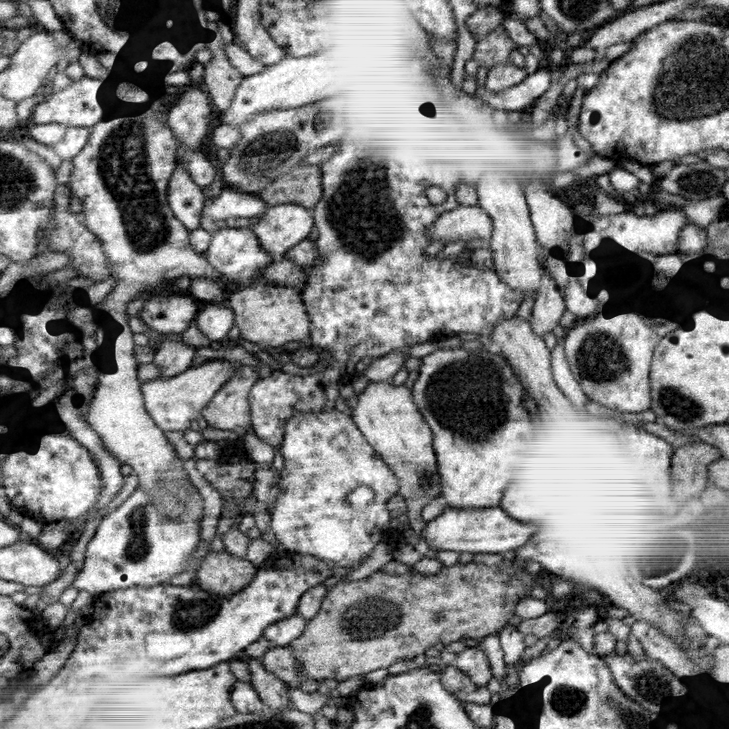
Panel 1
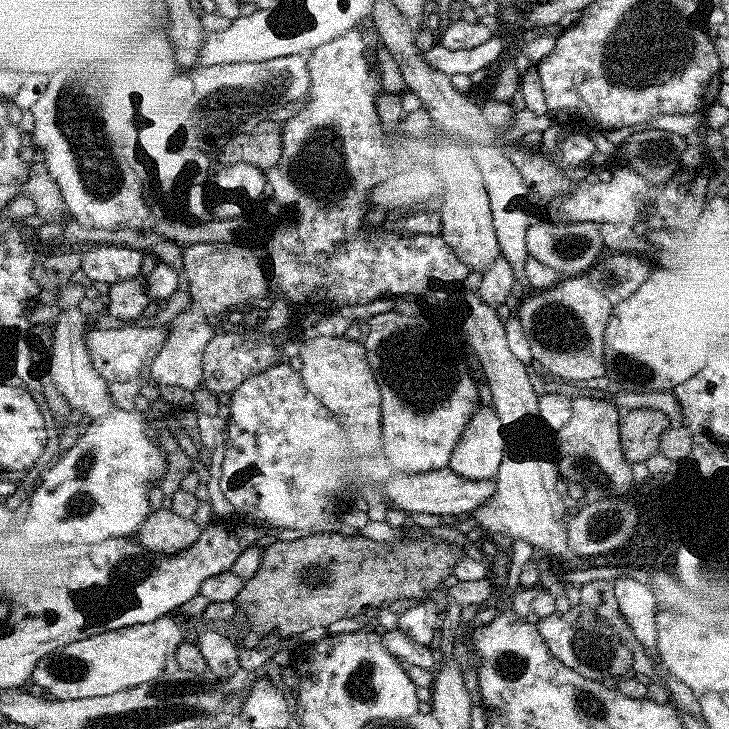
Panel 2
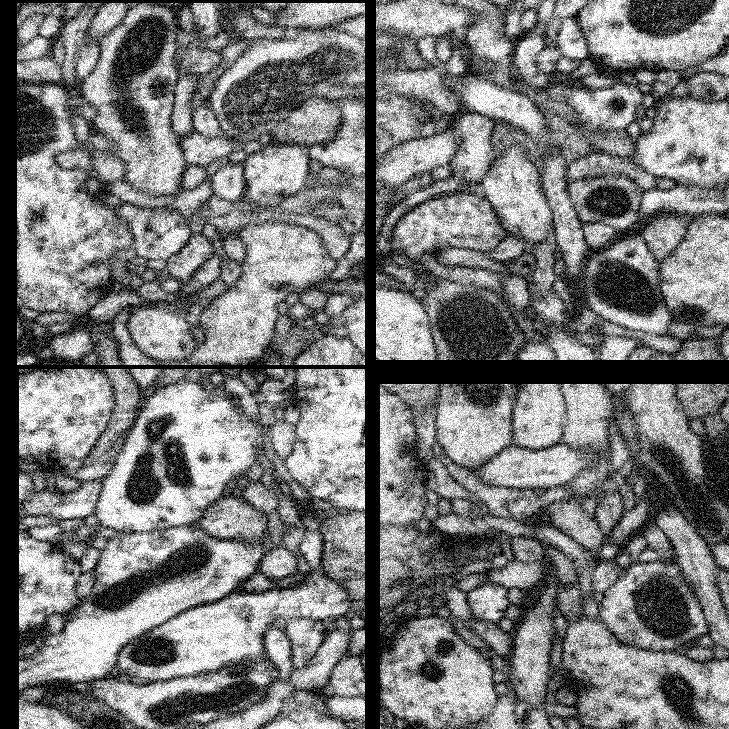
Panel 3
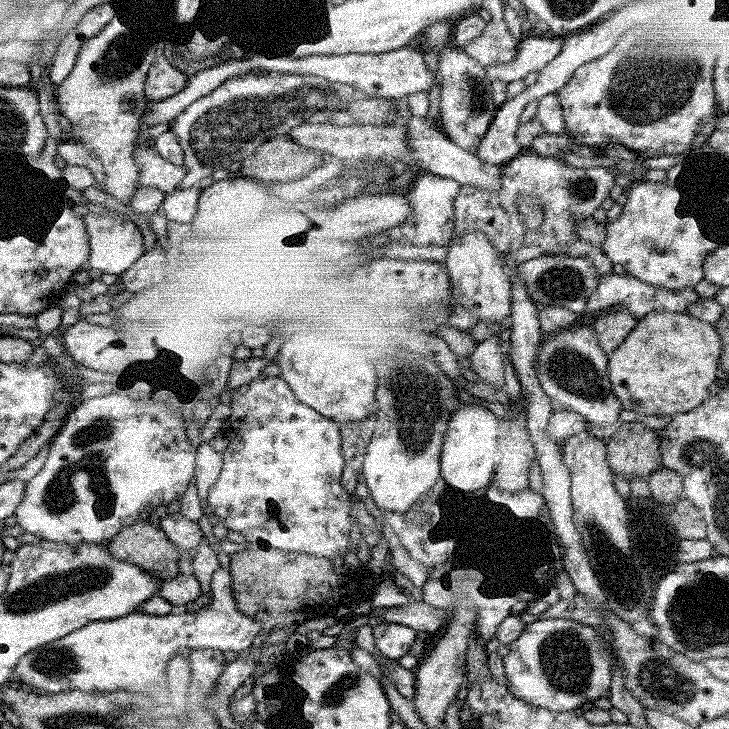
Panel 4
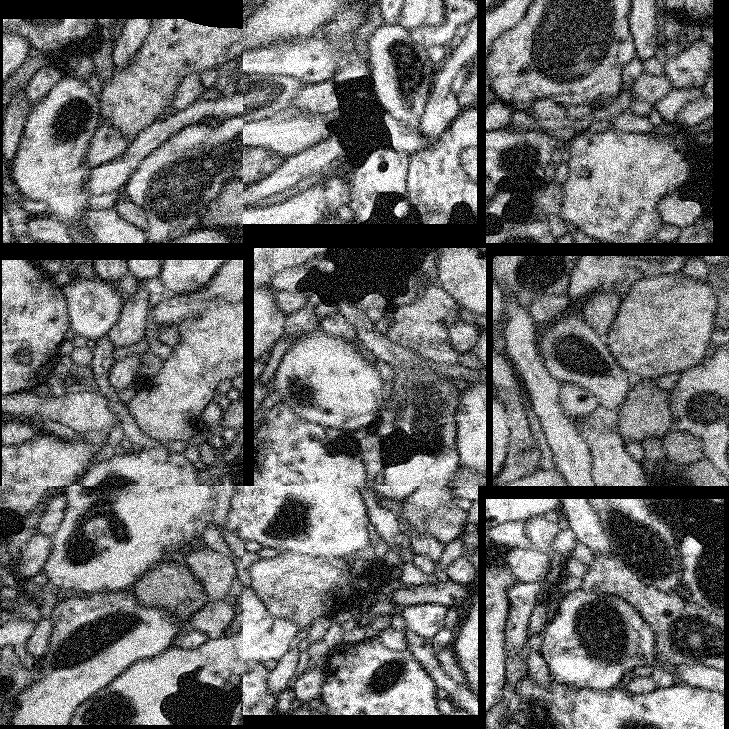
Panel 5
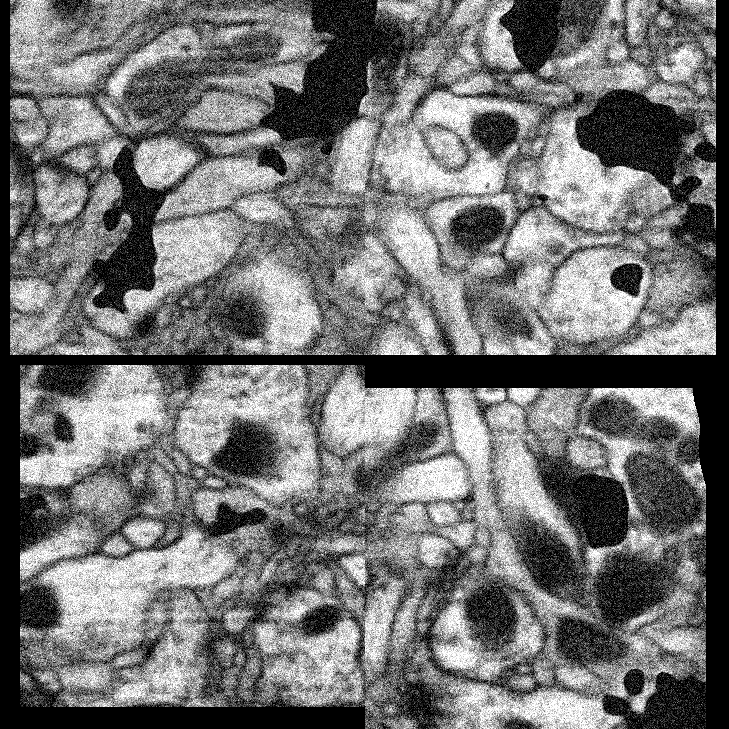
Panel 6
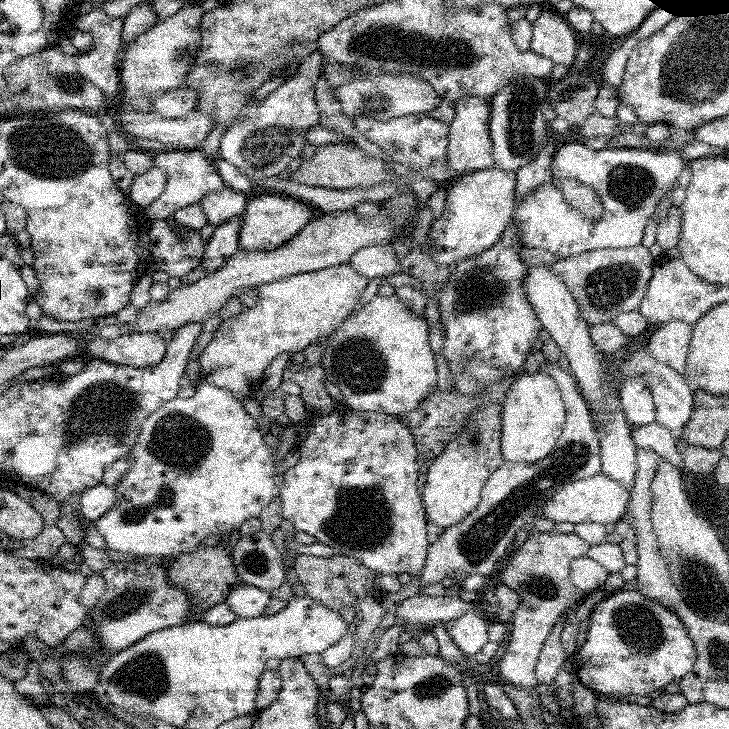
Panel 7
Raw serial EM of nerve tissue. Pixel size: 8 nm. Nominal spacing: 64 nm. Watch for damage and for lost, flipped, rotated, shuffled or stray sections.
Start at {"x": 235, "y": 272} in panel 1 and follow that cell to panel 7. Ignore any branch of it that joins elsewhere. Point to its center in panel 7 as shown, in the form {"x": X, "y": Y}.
{"x": 226, "y": 205}

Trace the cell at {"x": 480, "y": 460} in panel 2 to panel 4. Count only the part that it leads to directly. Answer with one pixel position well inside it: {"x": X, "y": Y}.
{"x": 468, "y": 460}

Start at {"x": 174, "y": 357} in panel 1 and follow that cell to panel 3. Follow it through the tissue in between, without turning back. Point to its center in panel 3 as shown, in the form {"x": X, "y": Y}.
{"x": 184, "y": 266}

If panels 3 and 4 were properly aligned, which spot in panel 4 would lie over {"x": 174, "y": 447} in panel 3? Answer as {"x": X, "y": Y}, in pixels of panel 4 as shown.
{"x": 97, "y": 462}

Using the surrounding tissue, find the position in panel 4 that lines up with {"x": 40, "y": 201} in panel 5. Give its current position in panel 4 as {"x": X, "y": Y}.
{"x": 82, "y": 124}

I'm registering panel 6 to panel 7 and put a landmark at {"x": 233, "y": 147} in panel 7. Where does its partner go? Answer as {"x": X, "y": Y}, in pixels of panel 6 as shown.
{"x": 119, "y": 91}

